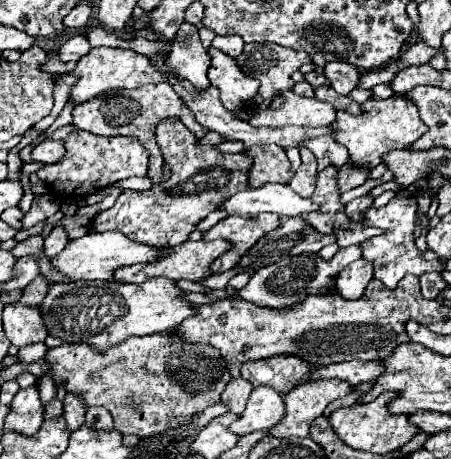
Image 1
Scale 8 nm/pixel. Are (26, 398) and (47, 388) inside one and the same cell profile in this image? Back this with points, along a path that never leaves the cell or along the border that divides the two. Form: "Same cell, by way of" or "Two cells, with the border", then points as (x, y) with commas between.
Two cells, with the border (38, 384), (39, 398), (45, 406)

